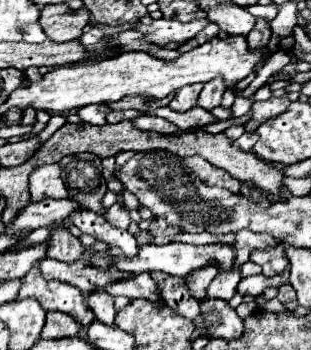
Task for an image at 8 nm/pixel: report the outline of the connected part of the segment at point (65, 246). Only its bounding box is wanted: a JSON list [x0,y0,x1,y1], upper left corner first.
[46,224,84,262]

